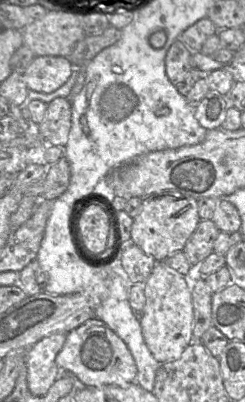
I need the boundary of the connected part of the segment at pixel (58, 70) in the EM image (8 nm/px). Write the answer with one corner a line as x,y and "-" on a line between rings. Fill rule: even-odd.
35,56
23,72
29,90
50,93
61,87
72,73
72,64
64,56

